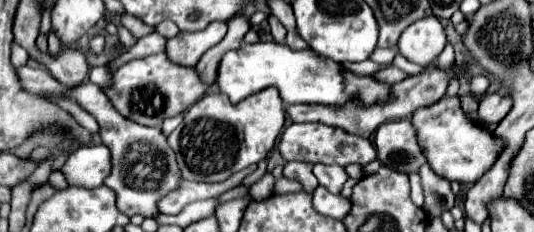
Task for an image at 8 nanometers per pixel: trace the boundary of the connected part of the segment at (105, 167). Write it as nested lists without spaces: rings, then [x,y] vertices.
[[[105,145],[79,147],[71,153],[67,163],[63,165],[63,173],[69,185],[77,187],[99,187],[105,177],[111,173],[111,157]]]

